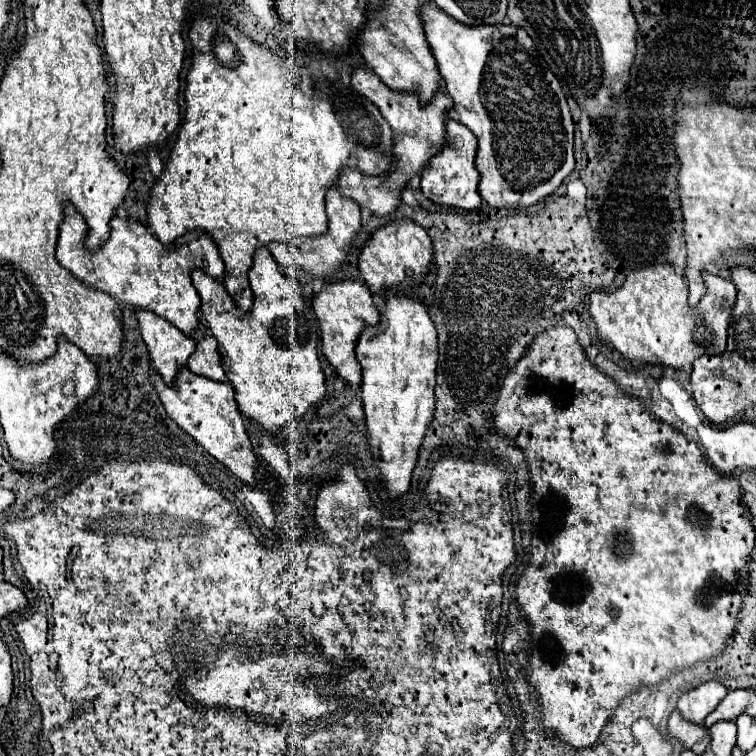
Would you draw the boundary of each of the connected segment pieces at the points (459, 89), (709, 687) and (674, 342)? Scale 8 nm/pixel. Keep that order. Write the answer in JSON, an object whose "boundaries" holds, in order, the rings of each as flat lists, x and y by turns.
{"boundaries":[[[426,4,420,12,438,72,454,100,448,118,464,124,478,140,476,170,480,172,480,196,494,208,526,208,550,196,574,170,574,122,560,80,540,58,528,32,514,24,460,24,434,4]],[[708,680,702,682,700,686,684,692,678,700,678,710,682,712,682,716,690,722,702,724,704,718,716,708,716,704,720,704,722,696,726,694,726,686,716,682,716,680]],[[670,264,628,270,624,284,616,292,592,292,590,296,590,314,600,338,628,360,666,364,676,370,690,368,704,354,722,354,726,350,736,288,718,274,702,272,702,278,706,296,690,312,688,286]]]}

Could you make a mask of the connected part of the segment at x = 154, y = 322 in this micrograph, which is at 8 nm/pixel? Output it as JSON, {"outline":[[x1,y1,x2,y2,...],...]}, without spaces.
{"outline":[[138,310,136,318,140,322,140,332,148,346,152,366,156,368,156,372,160,372,164,382,172,384,180,366,186,364,186,360,196,348,194,338,186,336,154,312]]}

